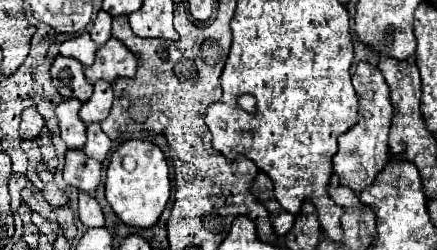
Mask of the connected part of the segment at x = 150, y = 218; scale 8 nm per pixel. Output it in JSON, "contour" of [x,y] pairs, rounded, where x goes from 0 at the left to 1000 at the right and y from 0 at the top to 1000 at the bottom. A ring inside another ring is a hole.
{"contour":[[[288,564],[279,572],[265,612],[252,636],[247,692],[243,692],[243,796],[256,828],[256,844],[270,860],[270,876],[284,900],[316,908],[316,916],[343,916],[362,892],[362,868],[380,836],[380,812],[389,796],[389,716],[384,716],[384,660],[371,620],[371,604],[343,572],[343,564]],[[288,620],[302,620],[311,636],[311,676],[288,684],[279,668],[279,636]]]}

